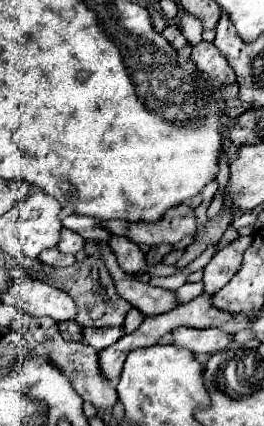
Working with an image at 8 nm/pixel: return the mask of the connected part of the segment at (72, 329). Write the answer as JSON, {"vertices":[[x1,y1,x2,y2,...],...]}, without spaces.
{"vertices":[[64,321,58,325,60,335,68,341,82,341,82,325,78,321]]}

